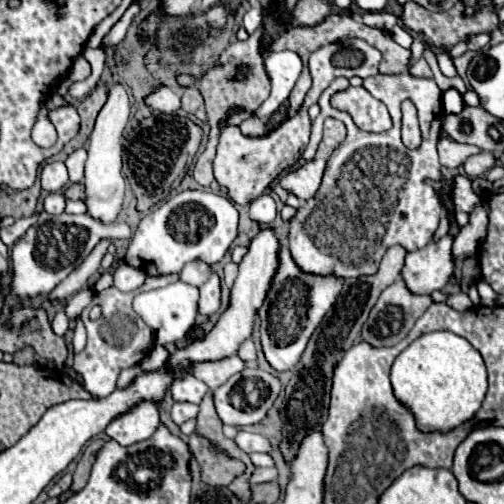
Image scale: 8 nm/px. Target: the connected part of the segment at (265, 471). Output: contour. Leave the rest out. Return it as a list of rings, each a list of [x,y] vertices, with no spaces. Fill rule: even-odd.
[[[257,468],[251,476],[251,484],[271,482],[271,480],[277,480],[277,468]]]

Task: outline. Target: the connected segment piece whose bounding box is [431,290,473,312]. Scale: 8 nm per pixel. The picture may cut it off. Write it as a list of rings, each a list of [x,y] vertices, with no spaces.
[[[433,292],[431,294],[433,296],[433,300],[435,302],[445,302],[445,304],[449,304],[451,308],[455,308],[455,310],[459,310],[459,312],[463,312],[463,310],[469,310],[471,306],[473,306],[473,302],[471,302],[471,298],[465,294],[465,292],[457,292],[457,294],[443,294],[443,292]]]

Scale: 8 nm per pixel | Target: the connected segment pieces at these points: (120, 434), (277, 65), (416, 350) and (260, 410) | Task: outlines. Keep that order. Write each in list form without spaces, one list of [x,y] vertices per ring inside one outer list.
[[[141,402],[127,414],[113,420],[107,426],[105,434],[111,440],[117,440],[117,444],[121,446],[131,446],[135,442],[141,442],[153,436],[157,426],[159,426],[157,406],[153,402]]]
[[[263,52],[263,62],[267,74],[271,78],[271,94],[255,112],[257,118],[267,122],[271,114],[289,98],[299,74],[301,74],[301,58],[295,52]]]
[[[429,332],[407,346],[391,368],[391,384],[399,402],[415,414],[421,430],[451,430],[475,416],[487,392],[487,370],[481,354],[461,336]]]
[[[243,370],[235,376],[231,376],[223,386],[219,386],[217,390],[213,390],[213,398],[215,398],[215,408],[219,418],[223,420],[223,424],[231,424],[231,426],[251,426],[251,424],[259,424],[267,412],[273,408],[275,400],[279,398],[279,394],[283,392],[283,384],[279,382],[277,376],[263,372],[263,370]]]

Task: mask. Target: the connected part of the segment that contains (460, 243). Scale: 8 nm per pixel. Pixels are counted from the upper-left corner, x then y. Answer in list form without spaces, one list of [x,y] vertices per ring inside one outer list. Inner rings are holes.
[[[481,200],[473,208],[469,224],[465,228],[461,228],[461,232],[455,236],[455,242],[453,242],[455,260],[463,260],[467,256],[477,254],[481,242],[485,240],[485,232],[487,232],[487,224],[489,224],[487,210],[489,210],[489,202]]]

